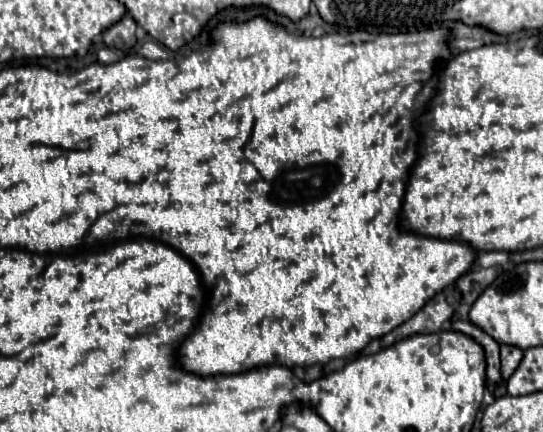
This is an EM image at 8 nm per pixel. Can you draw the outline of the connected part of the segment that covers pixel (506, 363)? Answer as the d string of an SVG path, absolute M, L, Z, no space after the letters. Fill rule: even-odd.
M500 345L500 373L504 379L508 379L516 365L522 361L522 351L512 345Z

